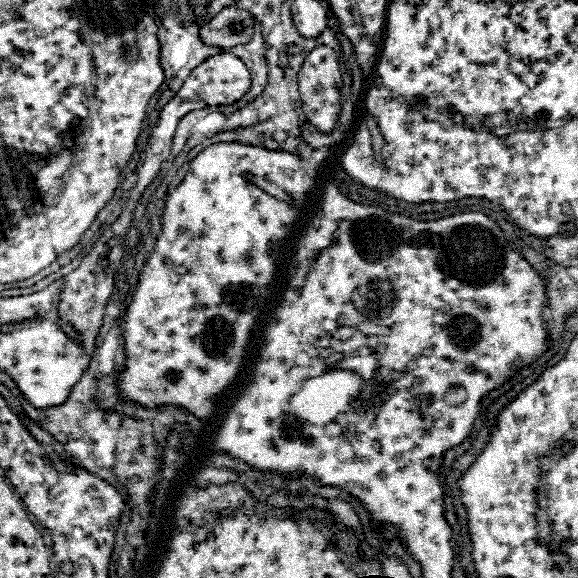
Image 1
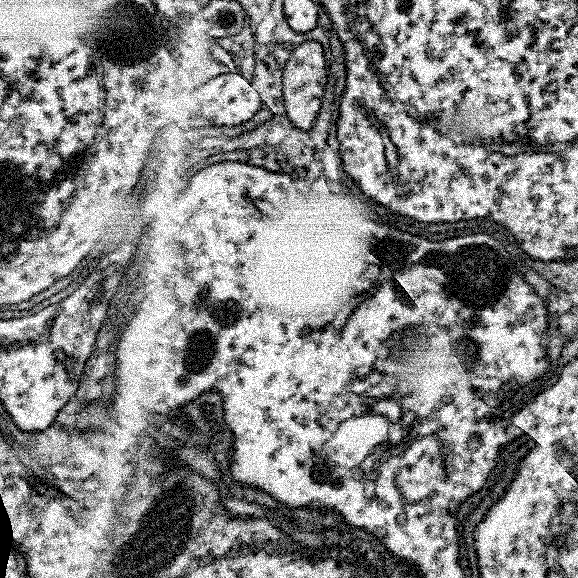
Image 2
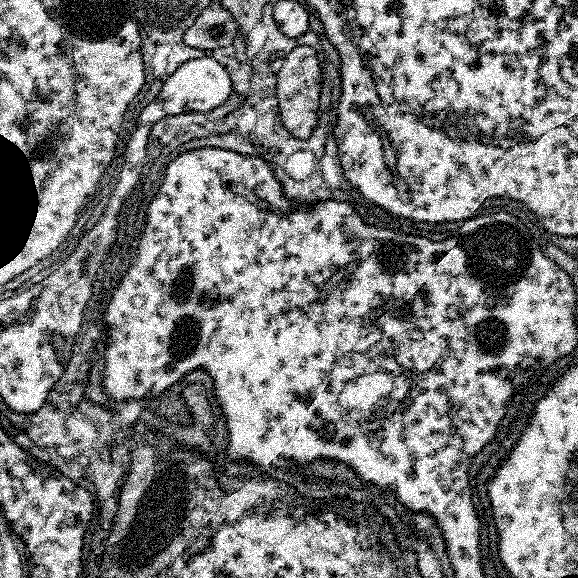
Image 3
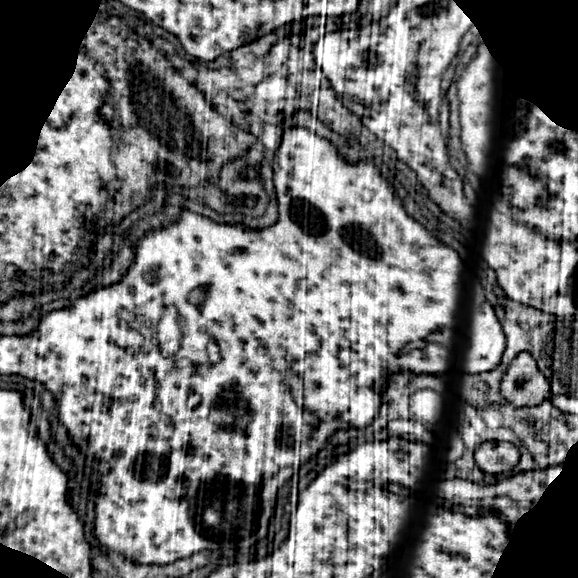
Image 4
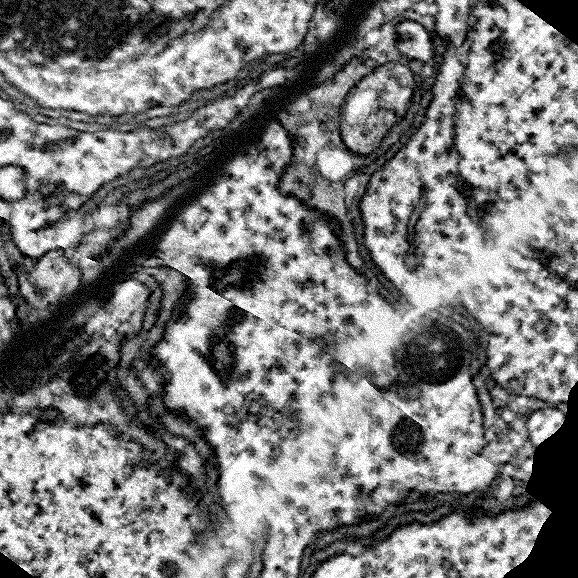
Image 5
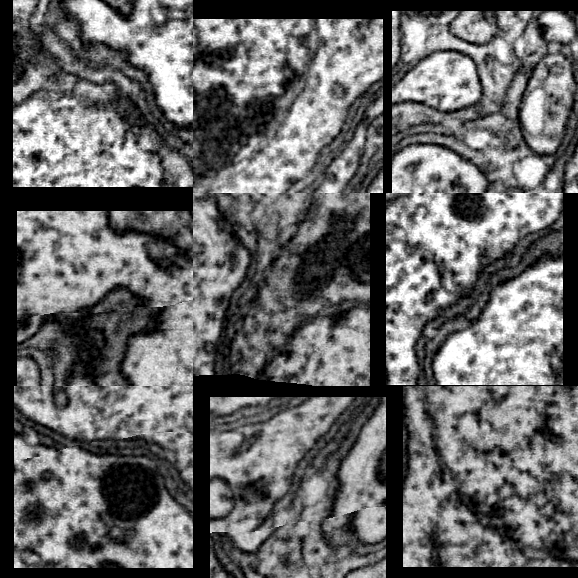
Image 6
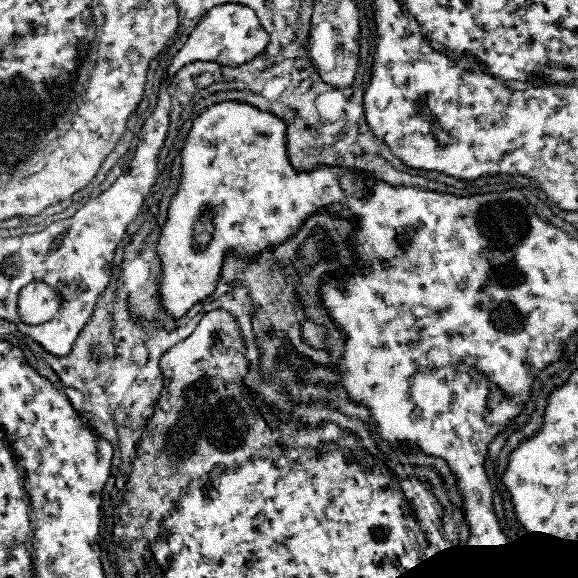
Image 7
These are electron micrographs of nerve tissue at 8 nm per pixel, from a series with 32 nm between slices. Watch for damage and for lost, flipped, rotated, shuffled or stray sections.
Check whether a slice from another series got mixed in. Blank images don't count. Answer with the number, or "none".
none

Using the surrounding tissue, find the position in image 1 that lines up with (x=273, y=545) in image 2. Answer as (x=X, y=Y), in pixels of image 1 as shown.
(x=248, y=505)

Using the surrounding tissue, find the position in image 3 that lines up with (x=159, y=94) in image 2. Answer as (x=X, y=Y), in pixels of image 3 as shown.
(x=127, y=66)

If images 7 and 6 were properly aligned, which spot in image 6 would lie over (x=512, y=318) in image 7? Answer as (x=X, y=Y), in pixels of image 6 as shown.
(x=475, y=209)

